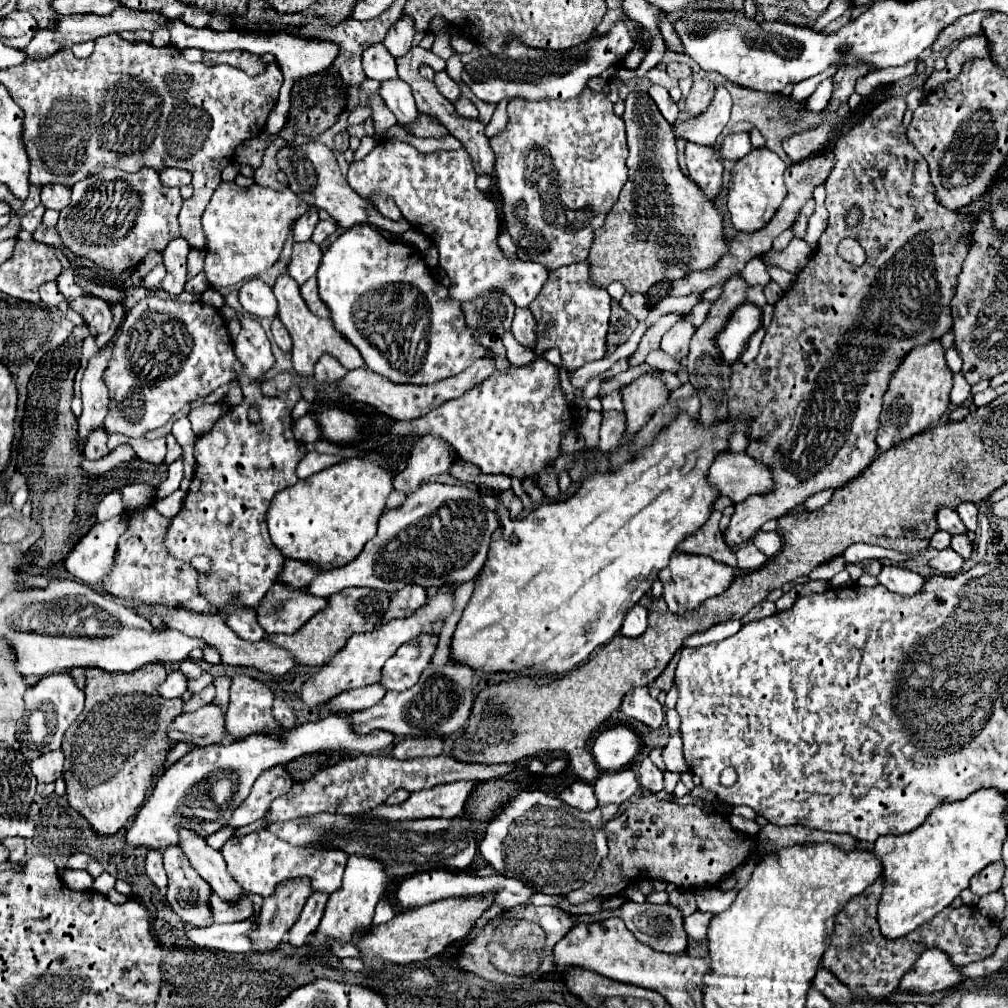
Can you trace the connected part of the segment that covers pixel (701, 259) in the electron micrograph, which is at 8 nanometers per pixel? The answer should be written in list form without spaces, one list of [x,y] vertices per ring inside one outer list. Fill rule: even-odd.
[[[637,90],[625,98],[623,122],[629,144],[629,178],[619,194],[619,200],[611,206],[607,220],[601,228],[595,230],[587,260],[591,262],[591,276],[595,284],[609,286],[611,282],[619,280],[629,292],[647,294],[647,290],[657,282],[673,282],[675,276],[685,276],[683,272],[707,270],[715,266],[727,254],[729,246],[723,240],[723,218],[719,210],[711,200],[703,198],[701,190],[681,172],[677,164],[677,148],[671,124],[661,116],[647,92]]]

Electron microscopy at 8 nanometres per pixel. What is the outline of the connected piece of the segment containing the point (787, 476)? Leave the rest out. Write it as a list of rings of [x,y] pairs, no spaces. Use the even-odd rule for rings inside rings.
[[[886,98],[837,140],[837,162],[825,182],[829,224],[819,240],[819,248],[797,274],[795,284],[791,284],[775,304],[775,314],[759,356],[745,364],[741,372],[731,374],[729,414],[751,412],[749,416],[755,418],[751,424],[753,442],[747,454],[769,466],[775,486],[773,492],[765,496],[751,496],[735,504],[735,514],[723,532],[729,548],[745,544],[767,520],[787,514],[815,492],[843,486],[861,474],[877,454],[875,434],[879,428],[881,402],[895,368],[915,346],[939,340],[951,328],[949,302],[967,256],[967,244],[961,242],[955,248],[951,240],[955,232],[961,234],[963,230],[959,228],[959,216],[933,198],[927,162],[905,136],[905,108],[905,98]],[[853,206],[861,208],[863,222],[855,228],[847,228],[843,214]],[[843,238],[855,238],[865,250],[867,260],[861,266],[839,258],[837,244]]]

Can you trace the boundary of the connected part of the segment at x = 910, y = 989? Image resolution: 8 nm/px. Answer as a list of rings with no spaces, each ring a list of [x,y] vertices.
[[[939,948],[925,950],[919,960],[911,966],[911,972],[899,982],[899,992],[905,994],[933,994],[939,990],[953,988],[963,976],[951,964],[951,960]]]

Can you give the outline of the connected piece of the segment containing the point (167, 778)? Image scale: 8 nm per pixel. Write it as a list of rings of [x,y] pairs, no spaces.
[[[341,714],[329,716],[319,722],[301,724],[295,730],[287,732],[285,740],[277,740],[275,736],[263,736],[263,734],[251,734],[245,740],[231,742],[231,744],[215,744],[205,748],[193,748],[187,752],[181,760],[171,764],[157,780],[153,794],[143,802],[139,808],[131,828],[125,834],[125,842],[129,848],[153,848],[153,850],[165,850],[167,846],[179,844],[177,828],[191,828],[197,832],[197,836],[209,836],[225,826],[225,822],[231,818],[233,810],[247,798],[251,792],[253,782],[261,776],[261,772],[273,768],[273,766],[285,766],[287,762],[313,754],[321,748],[335,748],[345,752],[363,752],[371,754],[377,750],[387,748],[393,744],[395,736],[383,730],[375,730],[367,736],[359,736],[353,732],[351,722],[347,724],[347,718]]]

